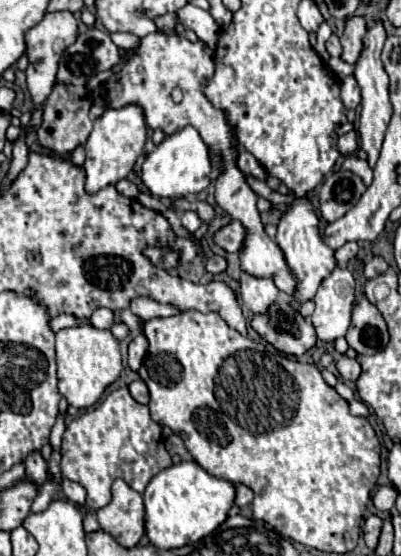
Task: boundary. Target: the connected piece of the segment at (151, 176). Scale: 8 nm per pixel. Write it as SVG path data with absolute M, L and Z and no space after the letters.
M184 127L182 131L168 135L160 145L156 145L152 153L146 155L146 161L142 165L142 181L150 193L168 199L202 193L210 185L210 173L212 163L208 147L194 127Z

